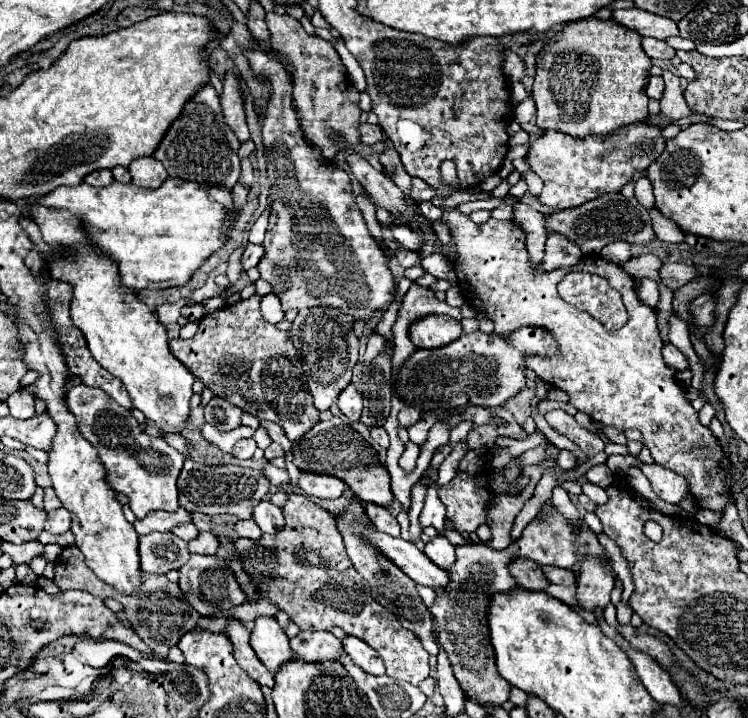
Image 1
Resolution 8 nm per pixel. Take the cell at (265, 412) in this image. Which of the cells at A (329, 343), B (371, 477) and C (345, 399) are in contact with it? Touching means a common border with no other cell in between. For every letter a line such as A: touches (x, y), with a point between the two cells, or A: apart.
A: touches (304, 372)
B: touches (306, 431)
C: apart

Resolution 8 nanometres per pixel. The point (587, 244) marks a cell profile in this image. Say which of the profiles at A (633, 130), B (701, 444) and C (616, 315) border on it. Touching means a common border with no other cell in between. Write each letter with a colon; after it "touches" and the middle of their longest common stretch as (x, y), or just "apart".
A: touches (589, 201)
B: touches (591, 255)
C: apart

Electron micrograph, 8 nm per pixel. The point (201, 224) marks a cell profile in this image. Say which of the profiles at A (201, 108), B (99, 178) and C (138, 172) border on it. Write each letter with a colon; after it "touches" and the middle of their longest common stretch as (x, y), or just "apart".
A: touches (199, 182)
B: touches (97, 186)
C: touches (148, 187)

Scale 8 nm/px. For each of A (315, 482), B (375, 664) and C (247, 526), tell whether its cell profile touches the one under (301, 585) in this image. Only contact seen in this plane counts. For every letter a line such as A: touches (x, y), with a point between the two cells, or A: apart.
A: touches (310, 497)
B: touches (371, 647)
C: touches (251, 538)

